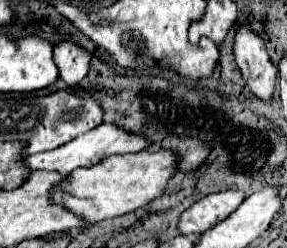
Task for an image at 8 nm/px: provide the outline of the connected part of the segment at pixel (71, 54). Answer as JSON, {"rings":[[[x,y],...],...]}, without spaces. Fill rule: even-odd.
{"rings":[[[62,42],[54,46],[54,60],[58,68],[58,78],[64,80],[68,88],[74,88],[88,74],[90,52],[72,42]]]}

